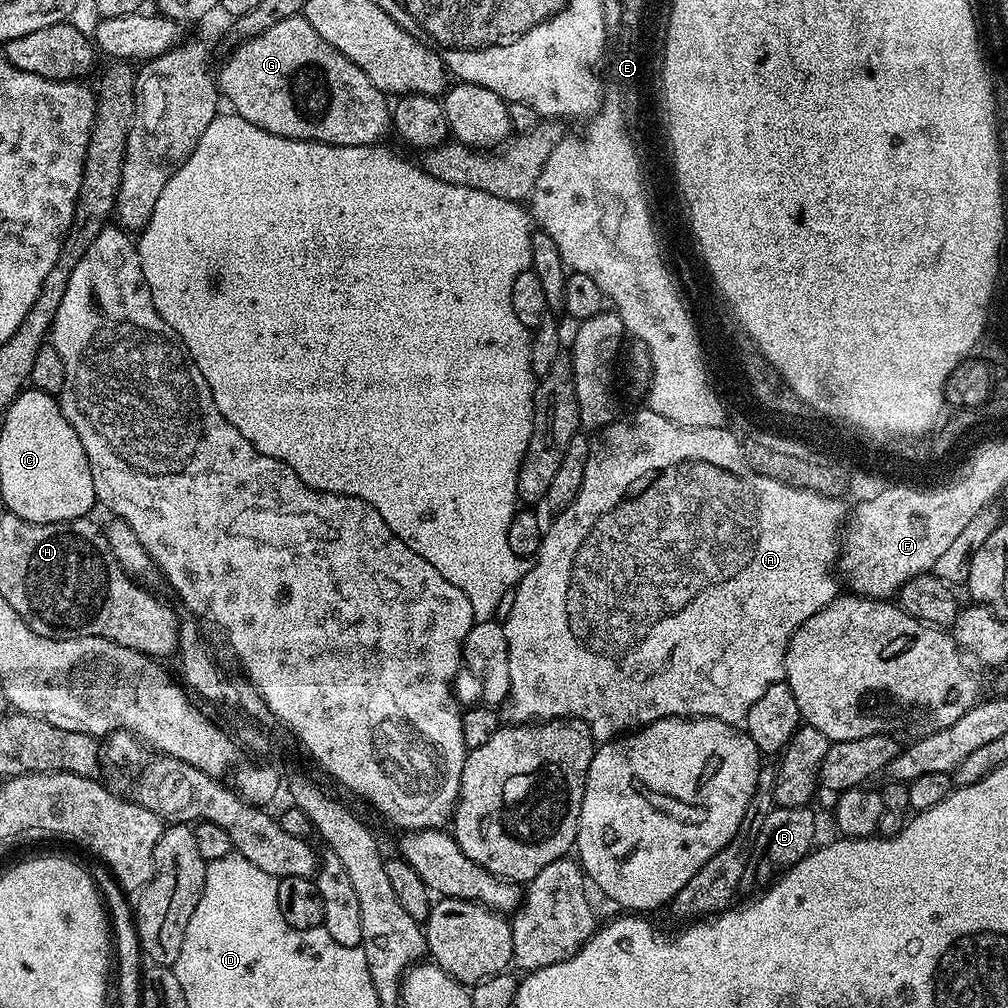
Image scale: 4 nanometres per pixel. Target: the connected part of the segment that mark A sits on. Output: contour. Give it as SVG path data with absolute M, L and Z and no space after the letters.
M647 406L641 408L641 412L632 412L629 416L621 415L613 424L607 424L595 433L596 440L594 436L590 444L586 475L582 478L582 490L578 490L578 498L574 498L574 502L570 502L570 506L565 512L559 513L553 519L556 521L552 525L547 525L544 537L540 540L540 548L536 551L534 563L511 593L510 603L507 605L507 608L509 607L508 617L503 617L502 620L506 634L506 646L510 654L510 690L507 700L502 705L502 716L505 721L511 722L513 725L568 720L569 718L581 720L592 731L593 741L596 742L615 740L633 730L642 729L648 724L665 720L671 716L721 720L727 724L739 725L741 722L747 721L750 706L754 706L754 702L758 702L758 698L762 698L762 694L766 694L766 690L770 690L770 686L784 680L784 659L794 630L798 630L798 626L802 626L802 622L806 622L806 618L814 618L814 614L818 614L818 610L822 610L838 595L838 589L836 589L838 559L833 553L836 550L836 527L841 515L839 504L821 500L817 492L786 486L774 478L766 478L762 474L758 474L749 466L748 459L744 456L744 449L734 444L732 438L721 432L719 428L683 428L662 418L662 414L653 412Z

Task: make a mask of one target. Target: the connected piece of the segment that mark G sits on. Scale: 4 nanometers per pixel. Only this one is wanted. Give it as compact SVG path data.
M303 15L291 16L270 26L266 34L258 34L244 41L235 49L236 53L218 72L218 88L223 99L232 103L231 111L246 118L254 126L270 134L278 134L291 140L316 140L319 144L338 146L376 146L390 132L392 113L390 100L380 91L350 58L343 56L330 42L326 42L310 26Z

